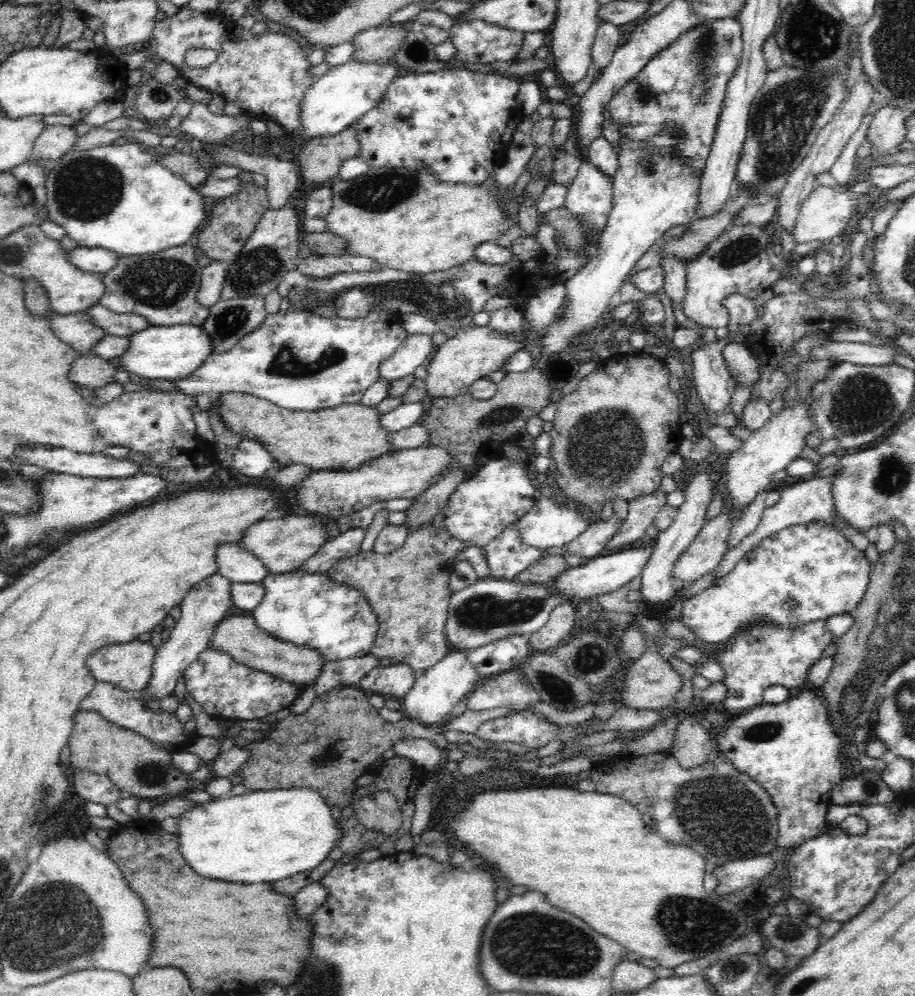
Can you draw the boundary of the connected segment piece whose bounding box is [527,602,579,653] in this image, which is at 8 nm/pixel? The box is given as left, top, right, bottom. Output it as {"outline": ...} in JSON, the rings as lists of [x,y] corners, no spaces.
{"outline":[[[564,602],[556,605],[550,611],[548,620],[535,633],[527,636],[530,648],[543,653],[544,650],[554,650],[568,639],[578,614],[575,604]]]}

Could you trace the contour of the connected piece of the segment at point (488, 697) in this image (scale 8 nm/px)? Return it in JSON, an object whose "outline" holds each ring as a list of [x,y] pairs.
{"outline":[[[508,671],[493,680],[483,679],[467,697],[467,708],[472,710],[488,710],[488,708],[498,708],[498,706],[513,706],[521,710],[519,712],[527,711],[522,708],[526,708],[529,704],[532,704],[532,702],[539,700],[539,698],[534,690],[532,690],[532,687],[528,686],[527,683],[517,675],[516,672]]]}

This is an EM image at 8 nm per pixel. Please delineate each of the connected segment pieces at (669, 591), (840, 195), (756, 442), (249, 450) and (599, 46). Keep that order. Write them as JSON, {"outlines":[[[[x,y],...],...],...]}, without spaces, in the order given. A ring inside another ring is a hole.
{"outlines":[[[[701,471],[696,474],[686,488],[684,488],[684,492],[685,500],[680,507],[676,508],[677,515],[674,522],[667,530],[659,533],[656,541],[652,543],[653,549],[648,560],[639,572],[639,589],[642,592],[642,600],[638,600],[638,602],[641,605],[645,605],[645,607],[665,603],[675,593],[670,569],[680,554],[683,553],[683,550],[693,541],[696,534],[704,526],[704,513],[708,504],[710,504],[710,500],[712,500],[712,484],[710,483],[708,473]]],[[[856,176],[852,178],[854,186],[844,188],[838,186],[836,190],[830,188],[820,188],[818,192],[812,192],[810,196],[803,201],[796,222],[792,225],[791,234],[793,243],[810,244],[811,242],[822,242],[830,245],[837,240],[840,230],[848,224],[850,220],[850,204],[856,204],[856,200],[868,192],[868,188],[873,185],[866,180],[866,176]]],[[[798,404],[796,410],[784,410],[782,416],[776,416],[772,420],[768,420],[764,429],[759,432],[752,433],[748,439],[740,443],[740,448],[736,448],[734,452],[730,452],[730,456],[726,458],[726,466],[724,466],[724,506],[732,508],[732,512],[740,512],[746,508],[755,498],[759,492],[766,490],[770,482],[772,482],[772,476],[776,472],[783,470],[792,462],[796,460],[800,450],[804,448],[804,436],[815,428],[815,432],[818,434],[817,426],[813,424],[813,418],[811,418],[811,424],[808,424],[808,418],[806,418],[806,406]]],[[[244,438],[234,454],[233,468],[240,478],[256,480],[264,478],[273,462],[273,457],[262,444]]],[[[598,24],[591,58],[595,70],[593,82],[602,76],[603,69],[610,64],[616,50],[619,48],[619,27],[612,24]]]]}

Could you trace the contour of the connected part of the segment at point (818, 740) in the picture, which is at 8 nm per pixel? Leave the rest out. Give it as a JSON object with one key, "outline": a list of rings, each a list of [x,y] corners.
{"outline":[[[800,692],[779,704],[763,703],[732,715],[732,722],[713,734],[718,754],[724,755],[738,772],[757,781],[777,809],[777,840],[795,848],[828,828],[825,820],[830,791],[842,778],[840,737],[828,724],[828,712],[820,694]]]}

